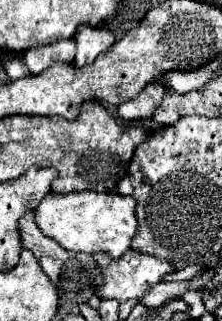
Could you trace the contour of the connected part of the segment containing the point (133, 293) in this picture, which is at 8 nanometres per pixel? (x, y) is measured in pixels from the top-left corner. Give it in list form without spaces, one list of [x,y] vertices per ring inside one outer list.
[[[129,249],[119,259],[109,259],[107,255],[93,255],[93,259],[101,267],[101,279],[103,279],[103,285],[93,287],[95,295],[99,295],[101,299],[113,299],[115,297],[119,303],[125,303],[129,299],[143,299],[147,295],[147,291],[153,285],[157,285],[165,273],[173,271],[173,265],[169,261],[161,261],[153,255],[139,253],[133,249]]]

